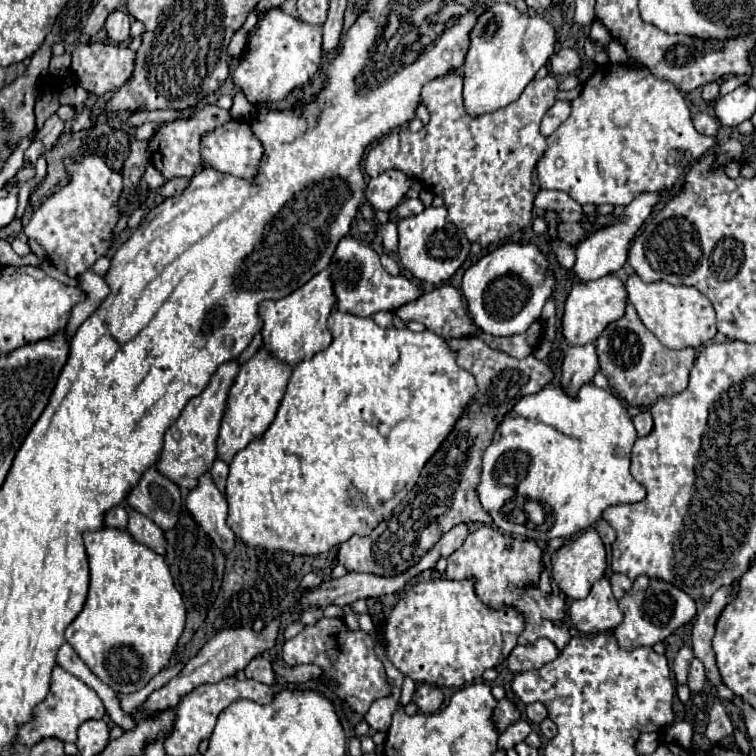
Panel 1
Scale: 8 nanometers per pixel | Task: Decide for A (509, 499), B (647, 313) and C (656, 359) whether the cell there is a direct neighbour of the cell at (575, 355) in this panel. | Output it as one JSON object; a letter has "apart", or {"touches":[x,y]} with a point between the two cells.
{"A":{"touches":[568,390]},"B":"apart","C":{"touches":[597,356]}}

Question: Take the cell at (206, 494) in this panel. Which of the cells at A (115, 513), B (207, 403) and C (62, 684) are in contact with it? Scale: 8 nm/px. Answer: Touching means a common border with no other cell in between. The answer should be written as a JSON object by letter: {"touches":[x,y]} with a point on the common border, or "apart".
{"A":"apart","B":{"touches":[196,481]},"C":"apart"}

